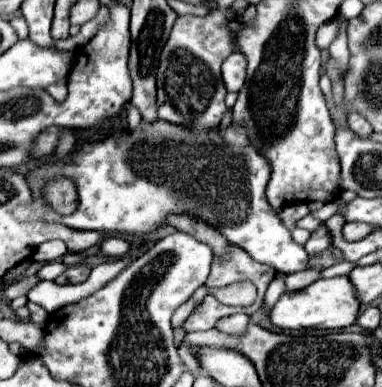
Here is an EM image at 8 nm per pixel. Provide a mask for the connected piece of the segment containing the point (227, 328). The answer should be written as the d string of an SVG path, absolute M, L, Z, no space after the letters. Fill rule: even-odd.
M234 314L234 316L228 316L228 318L220 318L216 322L216 330L230 334L230 336L244 336L248 324L250 324L248 314Z

